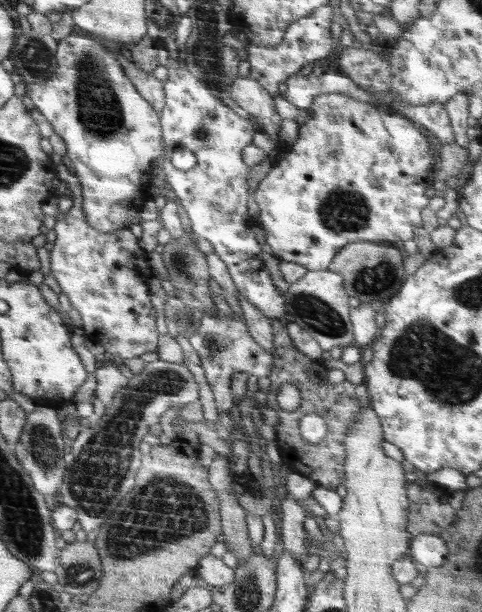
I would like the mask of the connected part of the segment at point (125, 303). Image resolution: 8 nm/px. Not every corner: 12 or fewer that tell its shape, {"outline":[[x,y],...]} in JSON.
{"outline":[[77,175],[51,274],[85,337],[123,360],[156,350],[152,270],[130,225],[100,233]]}

